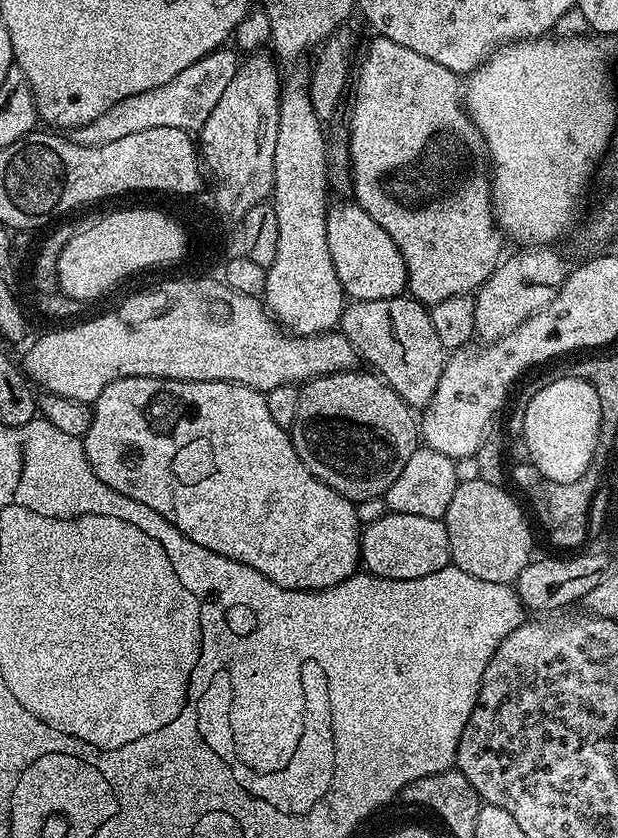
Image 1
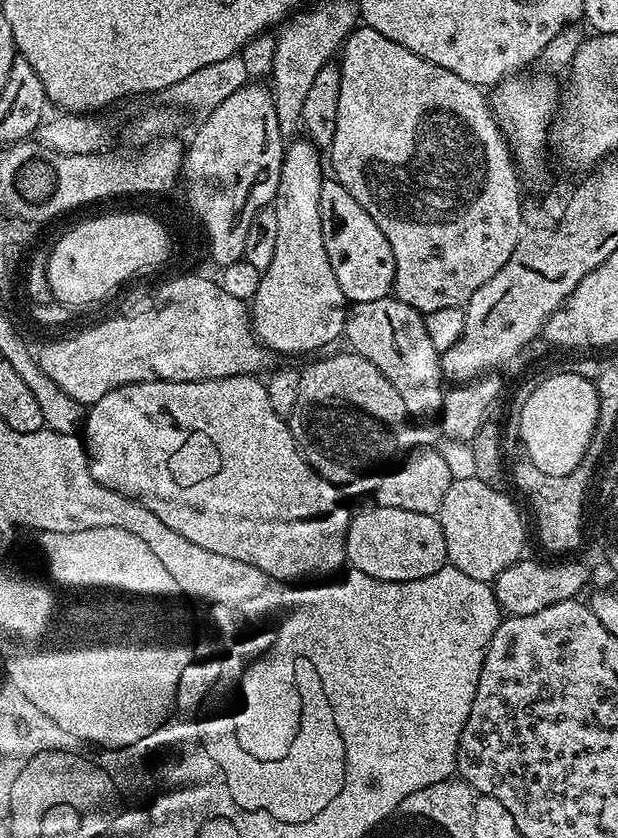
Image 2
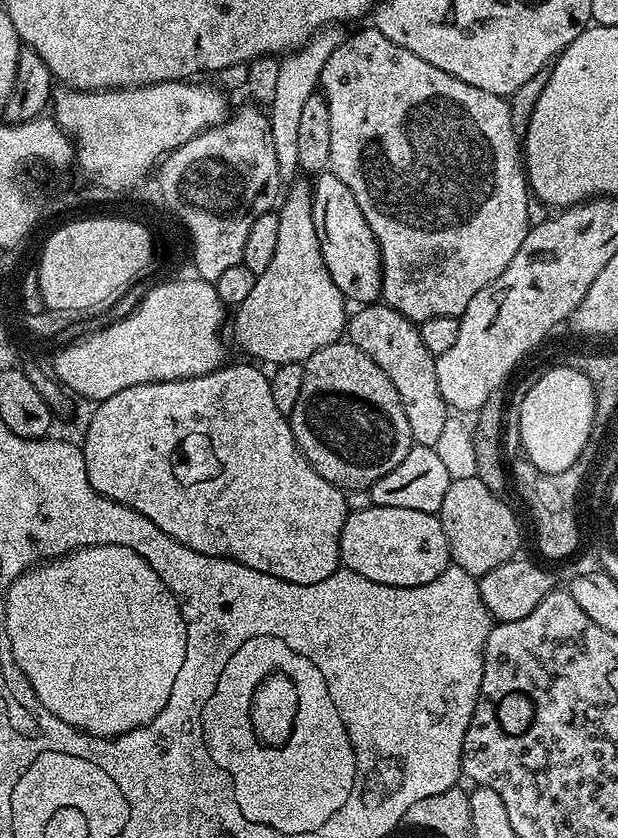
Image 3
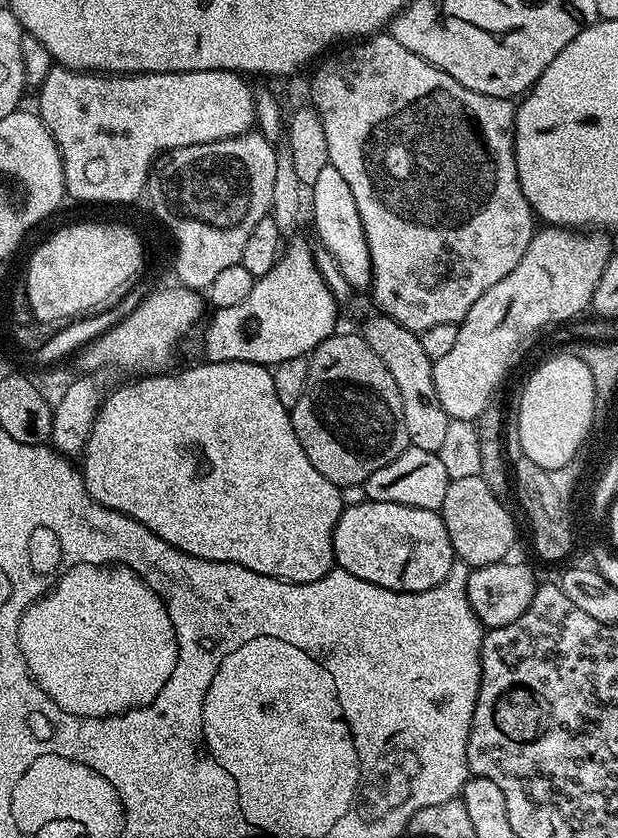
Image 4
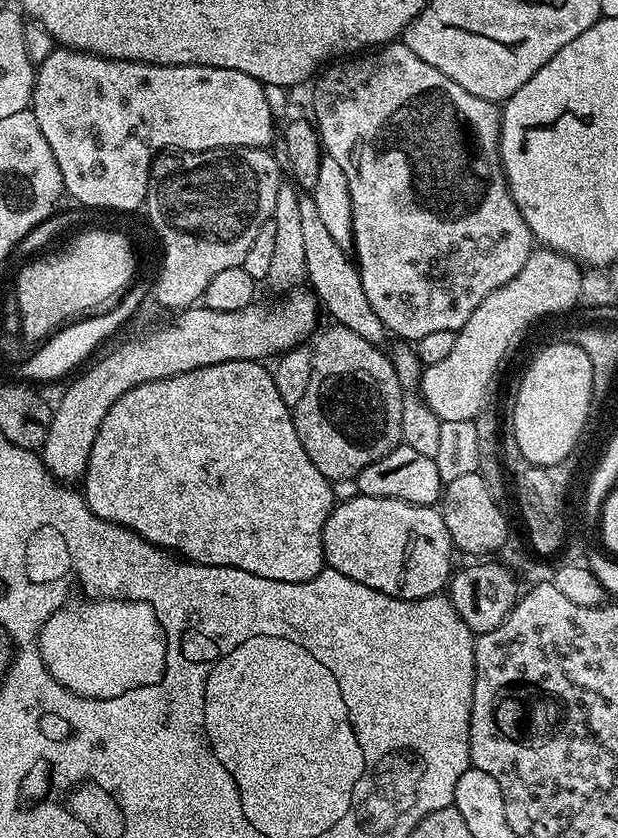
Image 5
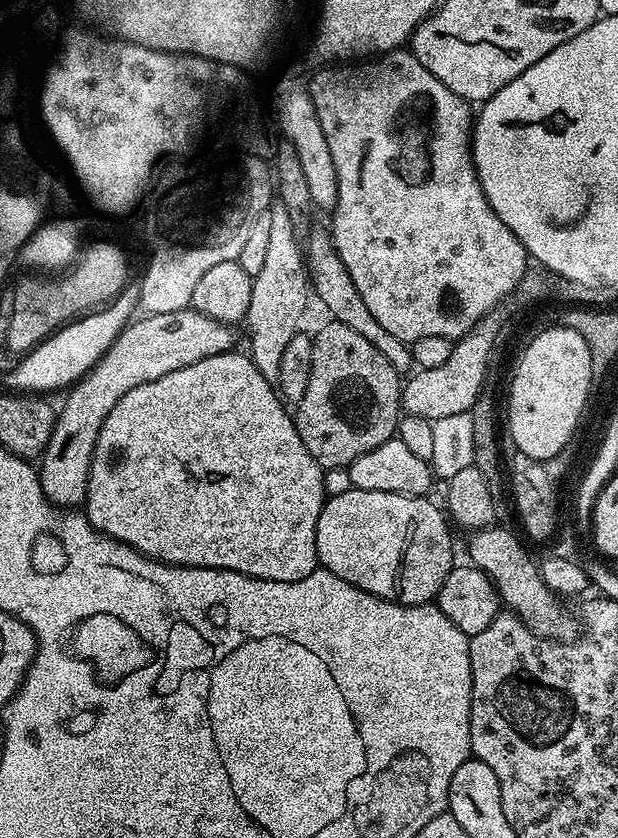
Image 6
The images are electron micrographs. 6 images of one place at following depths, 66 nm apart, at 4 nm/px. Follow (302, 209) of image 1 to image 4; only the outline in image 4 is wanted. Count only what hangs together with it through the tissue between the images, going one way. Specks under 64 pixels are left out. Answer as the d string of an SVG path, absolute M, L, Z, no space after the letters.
M300 234L293 235L270 274L255 277L250 294L238 306L217 308L207 317L204 356L208 362L254 362L275 366L287 359L307 357L337 331L338 303L316 265L314 248Z

